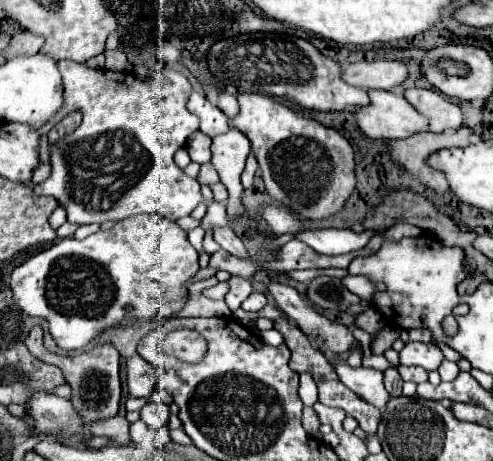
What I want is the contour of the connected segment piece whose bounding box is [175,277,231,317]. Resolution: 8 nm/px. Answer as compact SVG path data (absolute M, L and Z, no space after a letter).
M215 277L205 279L205 281L197 281L195 287L191 287L193 289L191 301L175 317L229 317L231 311L225 305L225 301L213 301L203 295L203 289L213 287L213 285L217 285Z

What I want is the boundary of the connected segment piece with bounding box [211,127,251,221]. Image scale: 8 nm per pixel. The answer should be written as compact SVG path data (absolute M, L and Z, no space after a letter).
M231 127L227 133L213 137L211 151L211 161L217 167L217 173L229 191L227 217L231 221L239 221L245 215L245 205L241 201L243 185L239 183L239 177L245 167L245 159L251 153L251 143L239 129Z

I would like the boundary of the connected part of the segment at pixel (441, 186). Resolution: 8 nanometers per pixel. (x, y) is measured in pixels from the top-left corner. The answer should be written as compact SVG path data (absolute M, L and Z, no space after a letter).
M461 127L461 129L443 131L443 133L417 133L409 139L397 139L387 143L397 163L405 165L409 173L413 173L425 185L433 187L437 193L443 193L447 189L445 173L441 173L439 169L433 169L427 163L427 157L447 147L465 147L471 143L473 135L475 135L473 129Z

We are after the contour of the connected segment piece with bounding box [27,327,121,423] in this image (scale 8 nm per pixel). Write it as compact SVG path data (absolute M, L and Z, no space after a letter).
M33 327L33 331L29 333L29 339L27 339L27 347L37 359L41 359L45 363L51 363L51 365L57 365L63 371L67 383L73 389L71 403L81 413L85 423L117 415L119 399L121 399L121 381L119 381L119 353L117 353L115 347L101 345L101 347L95 347L93 351L81 353L81 355L75 355L75 357L55 355L55 353L45 349L41 327Z

